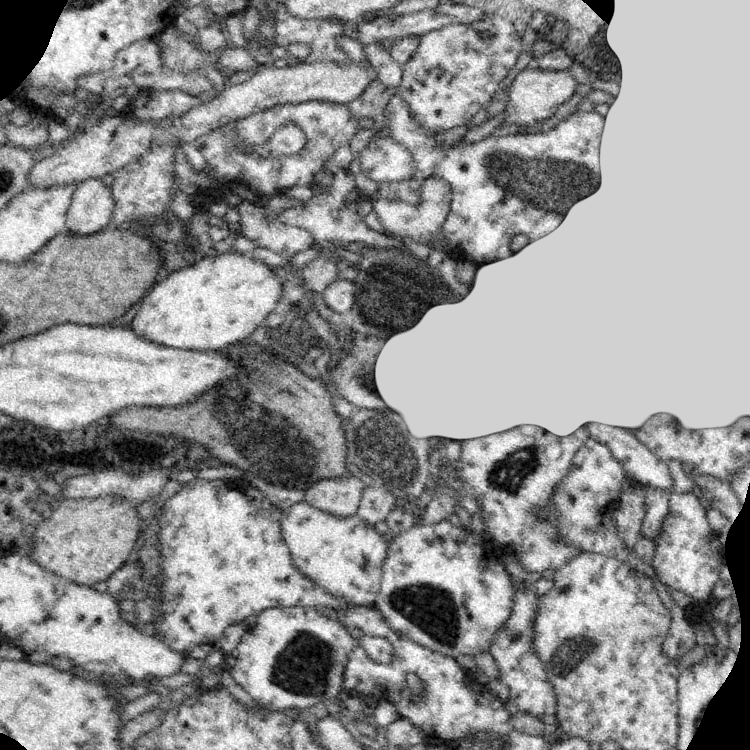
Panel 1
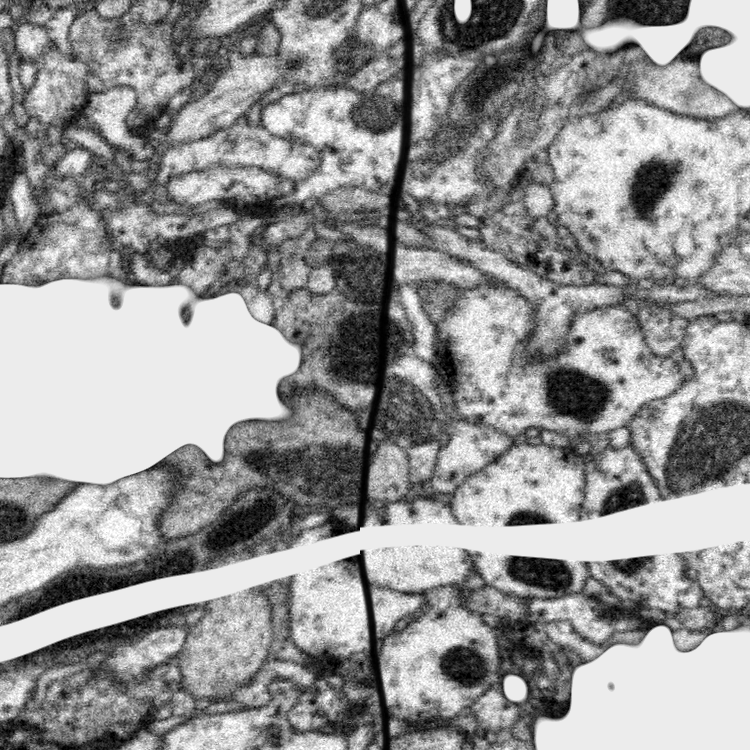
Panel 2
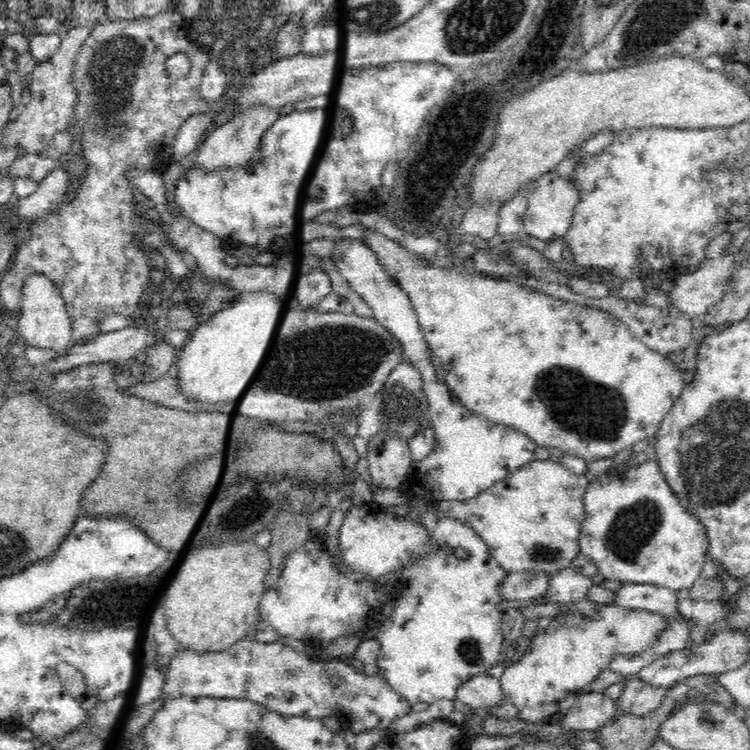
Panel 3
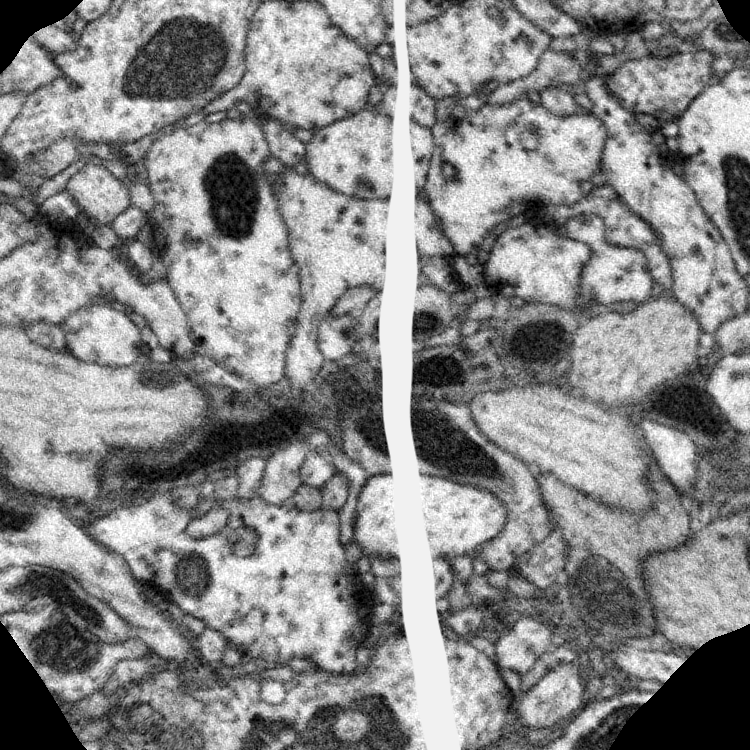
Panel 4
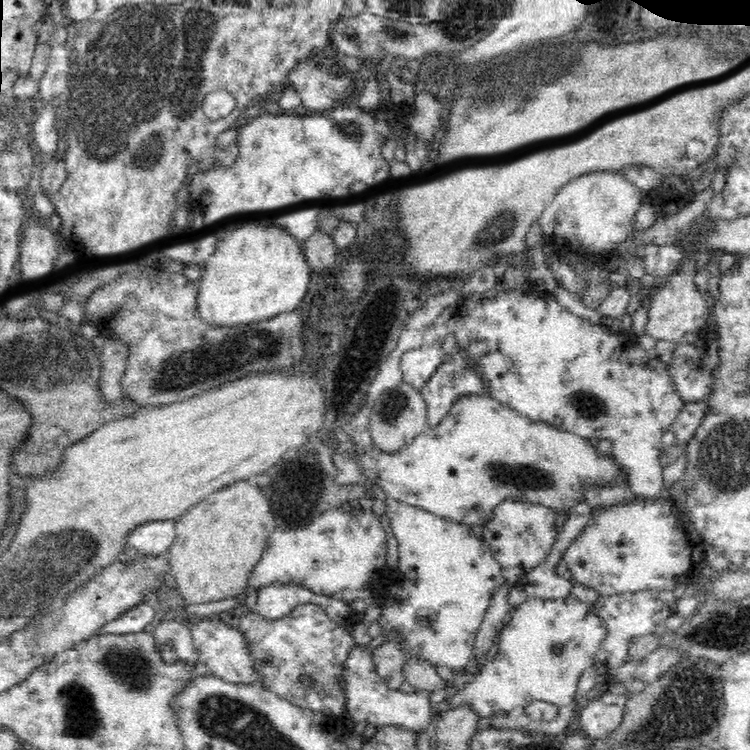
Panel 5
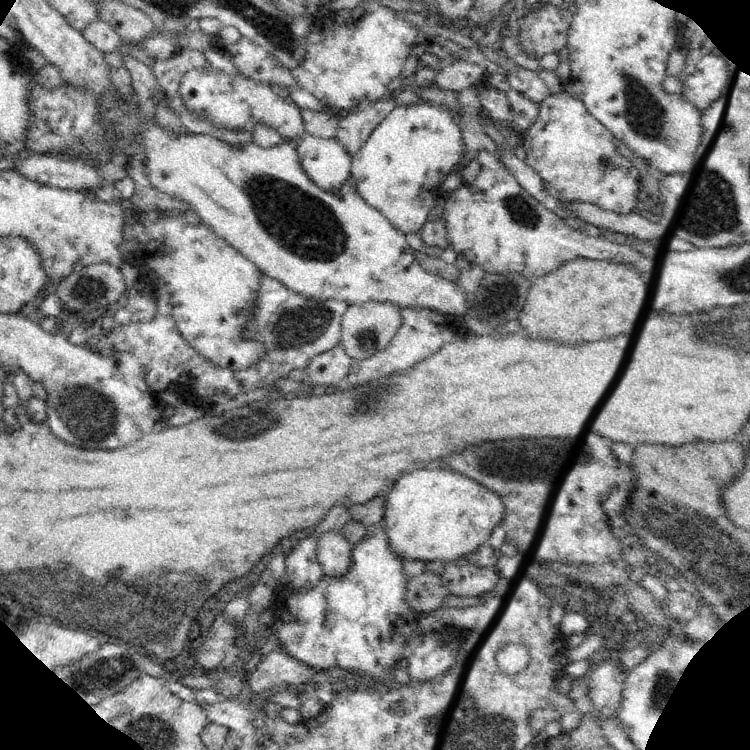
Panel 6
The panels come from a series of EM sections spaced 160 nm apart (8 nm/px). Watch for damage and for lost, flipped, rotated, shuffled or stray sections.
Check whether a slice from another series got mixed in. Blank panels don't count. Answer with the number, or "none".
none

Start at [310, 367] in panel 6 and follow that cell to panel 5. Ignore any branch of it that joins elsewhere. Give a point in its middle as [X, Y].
[419, 364]

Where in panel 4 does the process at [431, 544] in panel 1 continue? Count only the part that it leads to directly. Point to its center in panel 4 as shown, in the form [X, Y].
[363, 153]

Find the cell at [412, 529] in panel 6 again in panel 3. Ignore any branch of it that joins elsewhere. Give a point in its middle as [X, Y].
[227, 358]

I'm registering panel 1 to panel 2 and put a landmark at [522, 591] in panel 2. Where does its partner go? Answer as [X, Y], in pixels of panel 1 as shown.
[408, 627]

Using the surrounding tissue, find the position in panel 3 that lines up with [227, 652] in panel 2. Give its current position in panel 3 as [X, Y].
[203, 633]

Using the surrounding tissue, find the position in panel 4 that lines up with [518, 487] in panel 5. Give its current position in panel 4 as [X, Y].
[338, 189]

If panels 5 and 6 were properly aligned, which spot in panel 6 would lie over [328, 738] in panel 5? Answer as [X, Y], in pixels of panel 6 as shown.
[588, 70]

